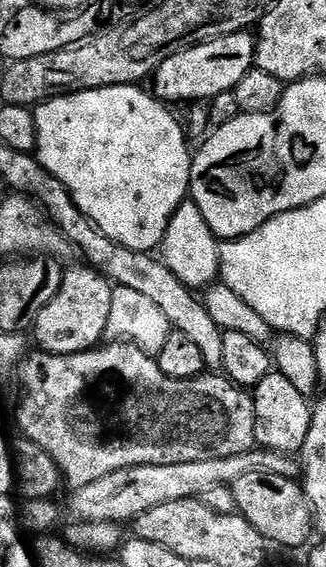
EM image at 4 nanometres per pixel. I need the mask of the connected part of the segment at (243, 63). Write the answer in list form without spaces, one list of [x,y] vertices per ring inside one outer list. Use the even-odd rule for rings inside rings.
[[[244,32],[176,49],[175,54],[169,56],[169,60],[165,60],[165,64],[161,64],[155,70],[153,75],[155,97],[164,104],[176,104],[175,102],[203,104],[221,96],[221,92],[235,90],[237,84],[241,84],[241,80],[245,80],[245,76],[255,66],[255,39],[254,33]]]

